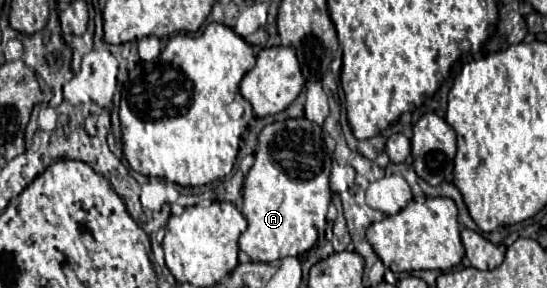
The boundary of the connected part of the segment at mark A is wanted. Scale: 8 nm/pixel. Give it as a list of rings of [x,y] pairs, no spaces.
[[[305,117],[285,119],[269,123],[261,129],[257,137],[255,161],[249,169],[243,185],[243,217],[247,219],[245,233],[239,235],[239,249],[245,251],[251,261],[273,263],[289,255],[307,253],[317,241],[317,217],[327,215],[327,207],[331,201],[329,189],[329,173],[331,173],[331,157],[323,143],[323,129],[317,123],[307,121]]]

